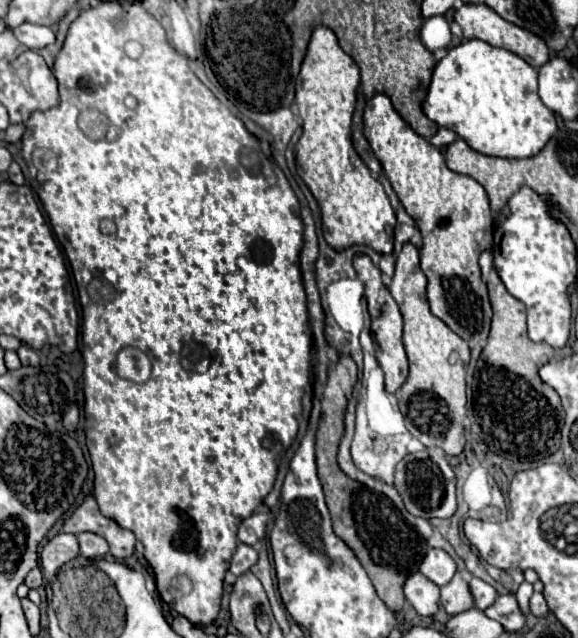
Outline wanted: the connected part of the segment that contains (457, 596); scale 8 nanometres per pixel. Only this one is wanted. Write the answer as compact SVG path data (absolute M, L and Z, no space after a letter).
M454 575L454 579L440 589L440 607L452 617L462 611L468 611L472 607L472 595L468 591L468 583L460 579L460 575Z

